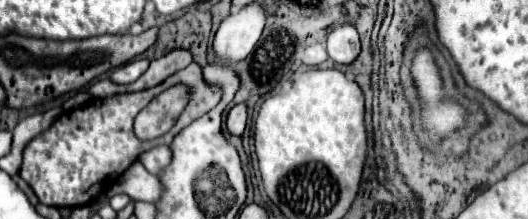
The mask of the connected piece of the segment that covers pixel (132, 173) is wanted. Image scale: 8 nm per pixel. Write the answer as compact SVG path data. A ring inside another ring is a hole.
M136 160L126 172L126 182L124 184L114 184L107 192L107 197L111 198L114 194L128 194L132 200L140 202L156 202L164 194L164 186L156 176L152 176L140 160Z

